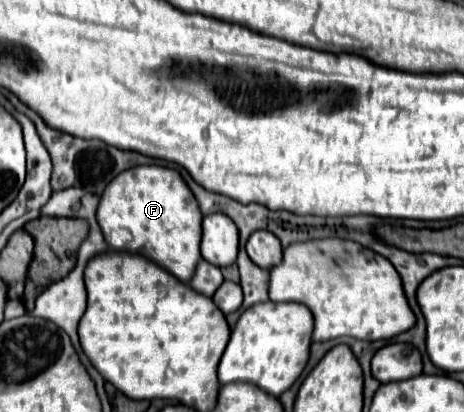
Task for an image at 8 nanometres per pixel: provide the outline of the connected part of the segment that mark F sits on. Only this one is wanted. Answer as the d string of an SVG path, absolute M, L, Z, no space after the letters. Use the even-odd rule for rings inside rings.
M135 166L121 172L105 188L97 222L113 250L141 254L181 282L189 282L201 260L201 210L177 170L165 166Z

